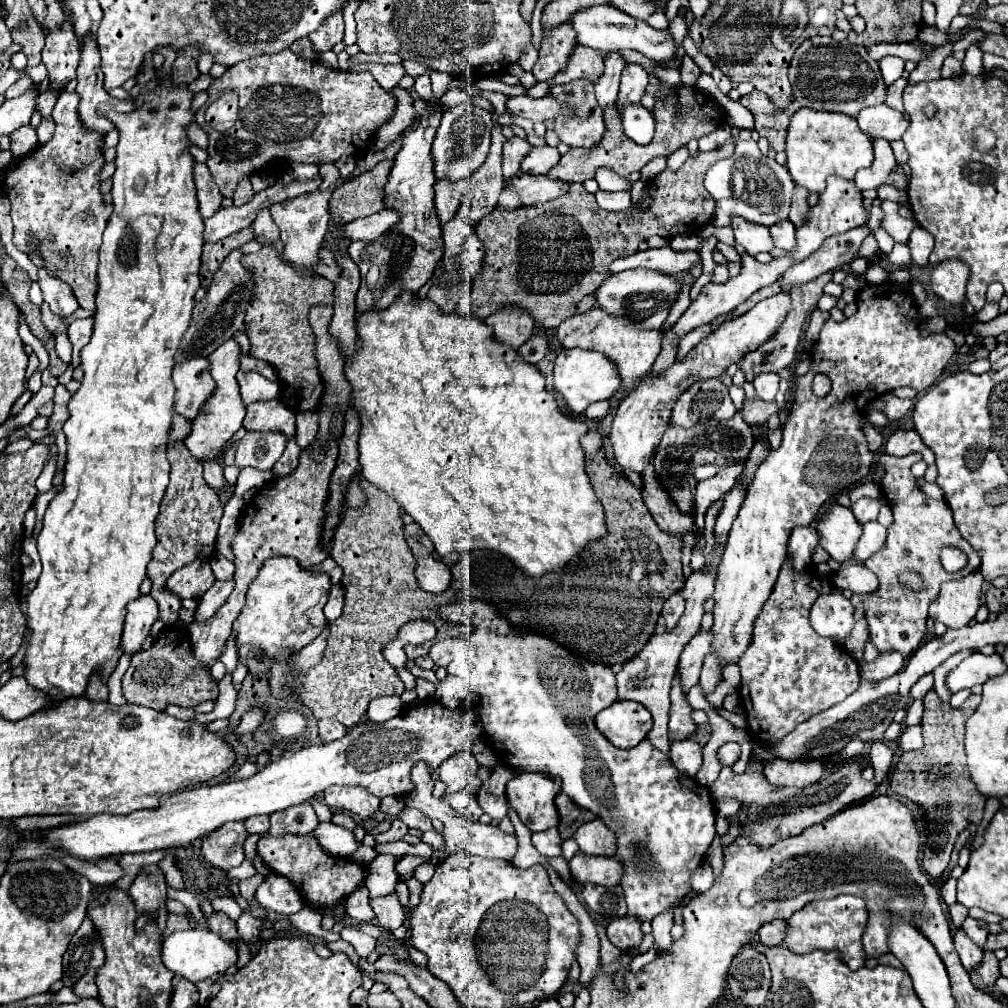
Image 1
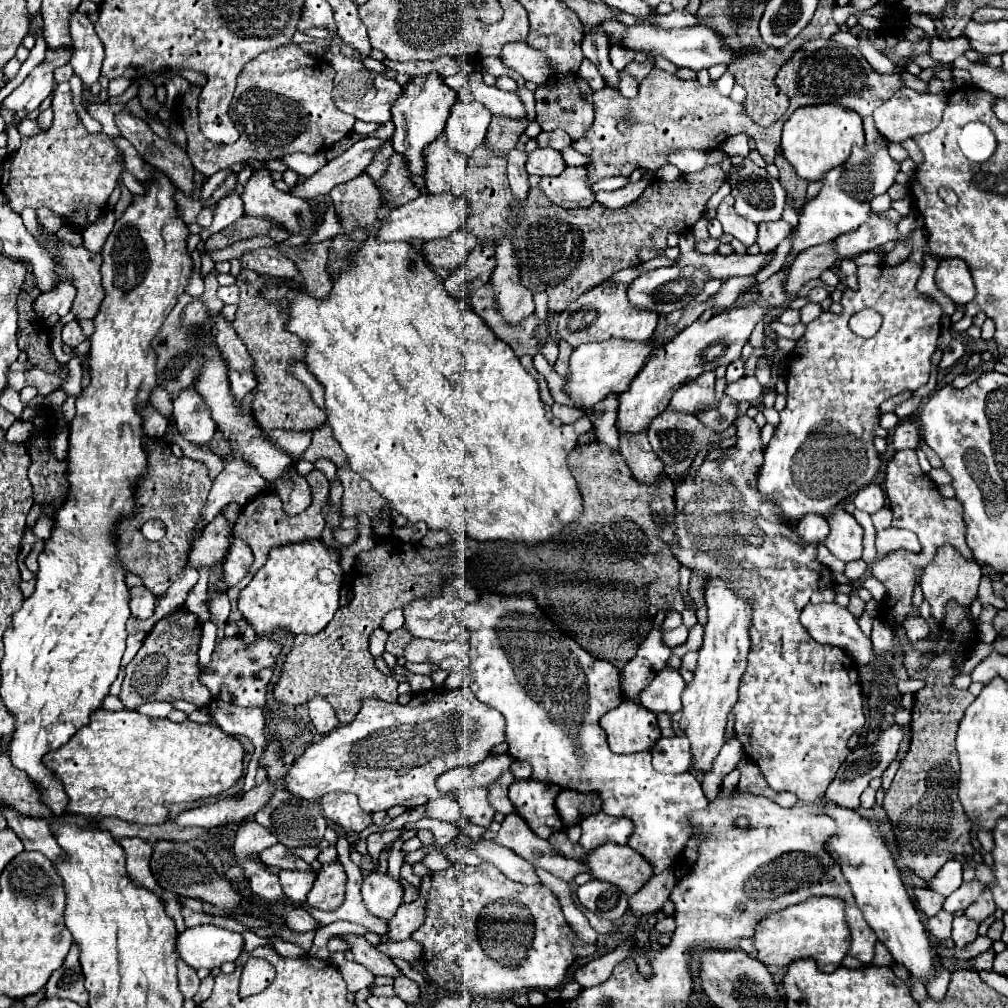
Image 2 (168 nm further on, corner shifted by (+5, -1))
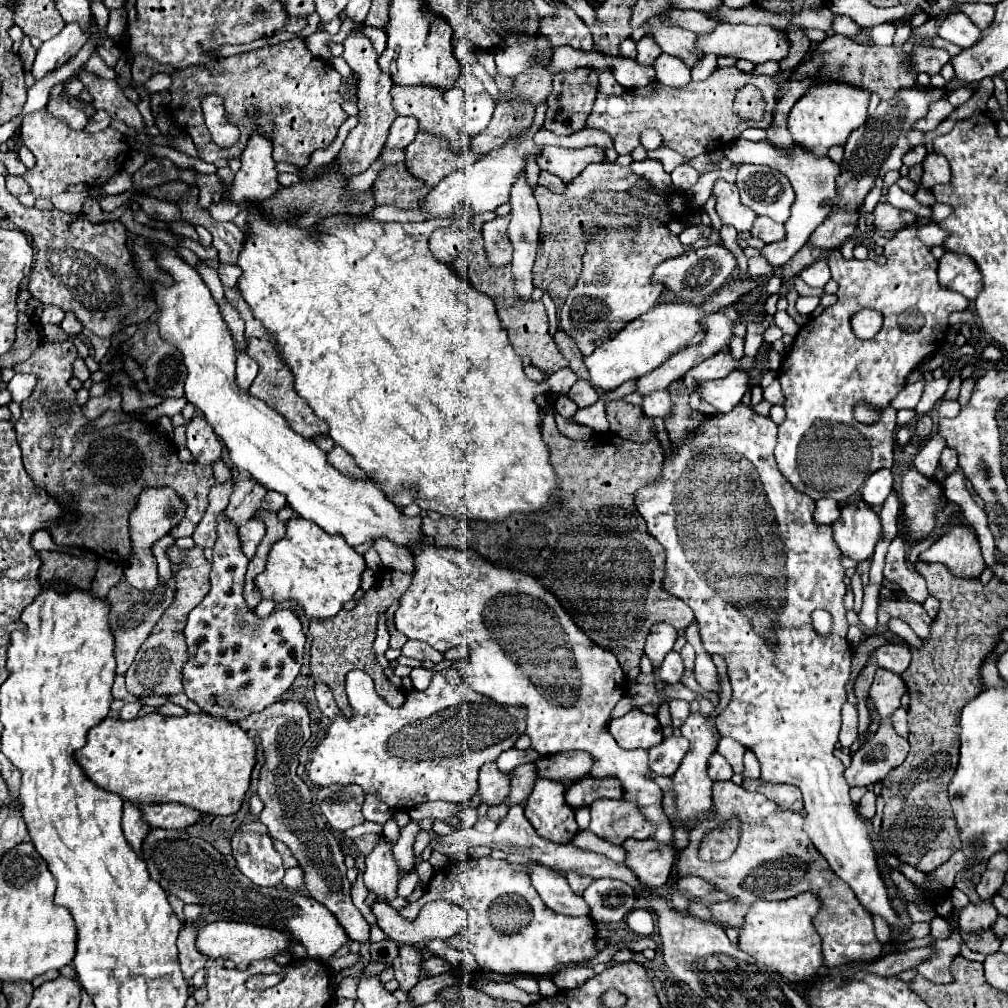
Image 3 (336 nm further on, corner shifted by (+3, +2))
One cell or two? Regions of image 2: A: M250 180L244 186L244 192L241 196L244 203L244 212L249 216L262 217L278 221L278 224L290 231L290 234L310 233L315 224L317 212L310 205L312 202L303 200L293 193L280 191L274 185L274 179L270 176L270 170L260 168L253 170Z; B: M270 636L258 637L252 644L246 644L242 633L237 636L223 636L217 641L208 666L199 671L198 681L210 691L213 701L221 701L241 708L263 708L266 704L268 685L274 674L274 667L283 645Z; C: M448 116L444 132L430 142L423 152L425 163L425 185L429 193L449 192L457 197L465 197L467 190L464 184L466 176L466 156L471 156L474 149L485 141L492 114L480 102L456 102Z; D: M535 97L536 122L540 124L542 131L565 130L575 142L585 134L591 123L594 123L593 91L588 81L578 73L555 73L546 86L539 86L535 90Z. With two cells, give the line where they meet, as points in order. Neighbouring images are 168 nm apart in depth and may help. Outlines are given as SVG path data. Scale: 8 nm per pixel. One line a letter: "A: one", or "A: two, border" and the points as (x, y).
A: one
B: one
C: two, border (443, 132), (447, 143), (461, 154)
D: one

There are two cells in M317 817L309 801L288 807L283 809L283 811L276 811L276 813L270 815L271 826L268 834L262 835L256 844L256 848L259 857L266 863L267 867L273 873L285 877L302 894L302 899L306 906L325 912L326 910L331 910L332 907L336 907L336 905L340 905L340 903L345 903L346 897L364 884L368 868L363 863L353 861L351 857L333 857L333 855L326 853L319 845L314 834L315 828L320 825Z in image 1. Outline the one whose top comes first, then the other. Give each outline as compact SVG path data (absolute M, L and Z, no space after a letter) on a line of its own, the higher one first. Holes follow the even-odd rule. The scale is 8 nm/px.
M310 802L300 803L276 811L270 815L270 824L268 834L274 836L306 835L306 833L315 832L315 828L320 825L315 810Z
M314 832L306 835L274 836L263 834L257 845L259 857L277 875L285 877L302 894L306 906L325 912L345 903L355 889L366 881L368 868L351 857L333 857L319 845Z

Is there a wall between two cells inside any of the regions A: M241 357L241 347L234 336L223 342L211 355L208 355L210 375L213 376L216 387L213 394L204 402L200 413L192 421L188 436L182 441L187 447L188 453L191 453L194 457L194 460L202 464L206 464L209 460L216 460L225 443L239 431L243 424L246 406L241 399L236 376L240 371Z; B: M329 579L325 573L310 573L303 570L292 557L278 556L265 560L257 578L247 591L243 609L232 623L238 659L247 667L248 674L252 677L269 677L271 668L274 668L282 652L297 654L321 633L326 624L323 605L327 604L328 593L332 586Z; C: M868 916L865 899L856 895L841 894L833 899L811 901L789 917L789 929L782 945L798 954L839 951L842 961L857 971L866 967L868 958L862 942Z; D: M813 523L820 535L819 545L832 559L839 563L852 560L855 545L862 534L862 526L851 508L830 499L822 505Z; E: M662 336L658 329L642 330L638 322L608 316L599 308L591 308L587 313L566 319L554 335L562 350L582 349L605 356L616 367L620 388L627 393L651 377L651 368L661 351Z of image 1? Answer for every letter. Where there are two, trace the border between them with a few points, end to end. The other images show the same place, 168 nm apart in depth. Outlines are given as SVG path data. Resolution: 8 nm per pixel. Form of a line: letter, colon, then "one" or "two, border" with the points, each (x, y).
A: one
B: one
C: one
D: one
E: one

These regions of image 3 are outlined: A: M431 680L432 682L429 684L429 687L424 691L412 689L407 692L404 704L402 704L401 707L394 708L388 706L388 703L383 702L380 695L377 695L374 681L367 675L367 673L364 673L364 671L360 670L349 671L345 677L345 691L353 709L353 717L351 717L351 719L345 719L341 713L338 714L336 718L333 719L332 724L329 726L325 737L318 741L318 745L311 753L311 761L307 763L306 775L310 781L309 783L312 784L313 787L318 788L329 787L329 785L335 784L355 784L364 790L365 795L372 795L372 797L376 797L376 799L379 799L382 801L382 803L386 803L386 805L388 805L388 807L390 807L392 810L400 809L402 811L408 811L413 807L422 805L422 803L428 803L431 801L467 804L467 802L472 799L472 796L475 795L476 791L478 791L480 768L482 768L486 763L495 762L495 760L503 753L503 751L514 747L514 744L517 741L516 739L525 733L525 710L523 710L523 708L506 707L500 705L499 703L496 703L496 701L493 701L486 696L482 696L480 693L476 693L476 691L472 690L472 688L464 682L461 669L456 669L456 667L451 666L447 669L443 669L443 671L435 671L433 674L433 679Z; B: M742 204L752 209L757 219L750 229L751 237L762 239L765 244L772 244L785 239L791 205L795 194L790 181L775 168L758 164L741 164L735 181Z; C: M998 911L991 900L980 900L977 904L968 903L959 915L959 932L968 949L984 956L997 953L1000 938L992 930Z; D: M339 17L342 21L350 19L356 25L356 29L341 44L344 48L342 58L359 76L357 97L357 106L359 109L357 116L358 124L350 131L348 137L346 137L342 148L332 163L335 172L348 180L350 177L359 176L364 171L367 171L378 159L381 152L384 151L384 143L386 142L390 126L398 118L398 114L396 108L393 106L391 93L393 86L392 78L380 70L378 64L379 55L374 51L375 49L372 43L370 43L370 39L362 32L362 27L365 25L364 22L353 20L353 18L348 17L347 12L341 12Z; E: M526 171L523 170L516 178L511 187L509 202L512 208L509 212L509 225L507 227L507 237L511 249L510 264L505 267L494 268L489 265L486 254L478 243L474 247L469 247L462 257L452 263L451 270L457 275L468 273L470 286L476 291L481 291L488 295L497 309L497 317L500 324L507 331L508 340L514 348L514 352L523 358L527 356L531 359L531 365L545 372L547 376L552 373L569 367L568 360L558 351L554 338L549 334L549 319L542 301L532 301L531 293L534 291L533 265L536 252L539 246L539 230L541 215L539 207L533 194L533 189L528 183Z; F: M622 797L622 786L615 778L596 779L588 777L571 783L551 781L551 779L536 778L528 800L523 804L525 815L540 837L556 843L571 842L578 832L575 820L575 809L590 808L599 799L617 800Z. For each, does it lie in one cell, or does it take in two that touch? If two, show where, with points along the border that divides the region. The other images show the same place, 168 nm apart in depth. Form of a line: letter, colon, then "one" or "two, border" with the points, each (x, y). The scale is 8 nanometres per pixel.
A: one
B: two, border (757, 216), (765, 215), (785, 224)
C: two, border (991, 928), (976, 932), (961, 934)
D: one
E: two, border (510, 263), (514, 293), (522, 300), (530, 300)
F: two, border (567, 785), (564, 799), (574, 810)

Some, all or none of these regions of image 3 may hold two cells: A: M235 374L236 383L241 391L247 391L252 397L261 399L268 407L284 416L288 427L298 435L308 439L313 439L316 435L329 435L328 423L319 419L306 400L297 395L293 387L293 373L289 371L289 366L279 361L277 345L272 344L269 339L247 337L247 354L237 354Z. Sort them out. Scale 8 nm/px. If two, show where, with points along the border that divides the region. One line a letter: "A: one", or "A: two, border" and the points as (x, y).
A: two, border (247, 353), (258, 366), (257, 373), (247, 391)

